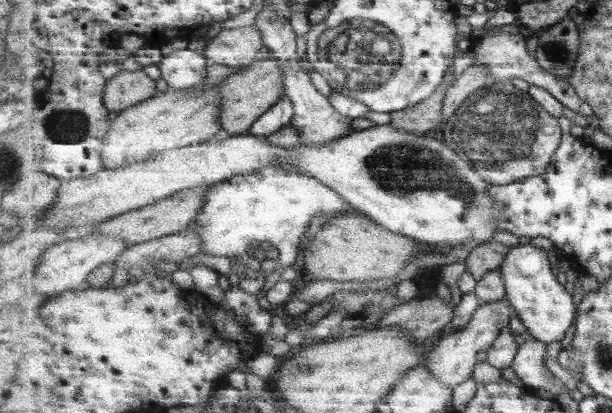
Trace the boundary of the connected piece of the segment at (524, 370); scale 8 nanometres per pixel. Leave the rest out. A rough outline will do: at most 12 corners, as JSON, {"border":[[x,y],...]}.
{"border":[[519,346],[511,368],[525,386],[569,392],[544,363],[548,346]]}

